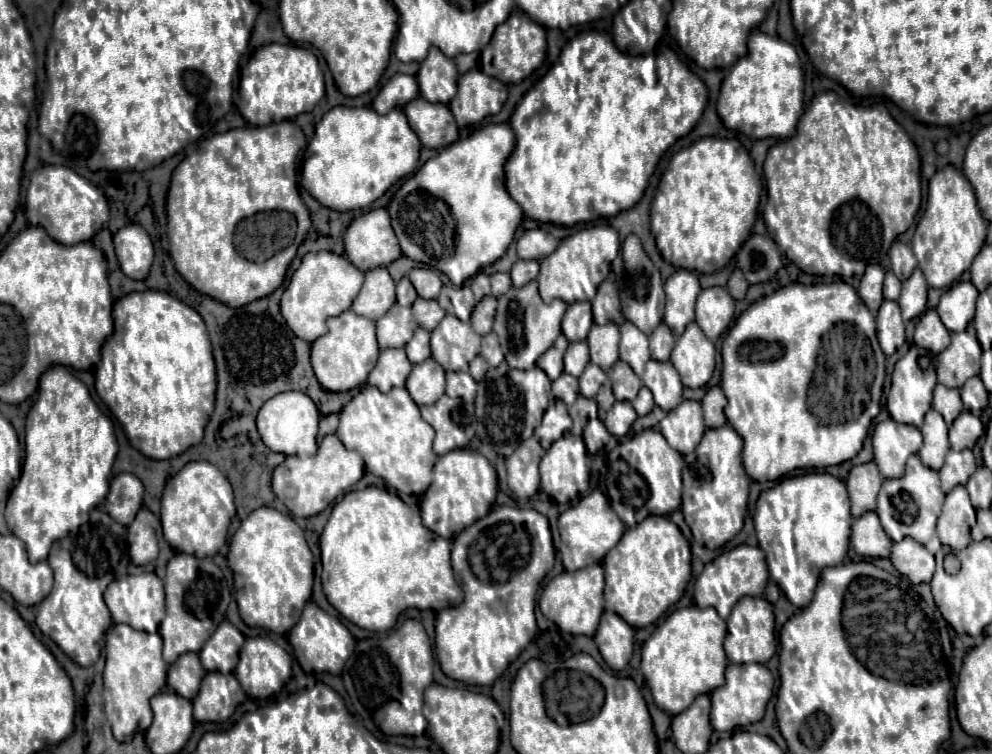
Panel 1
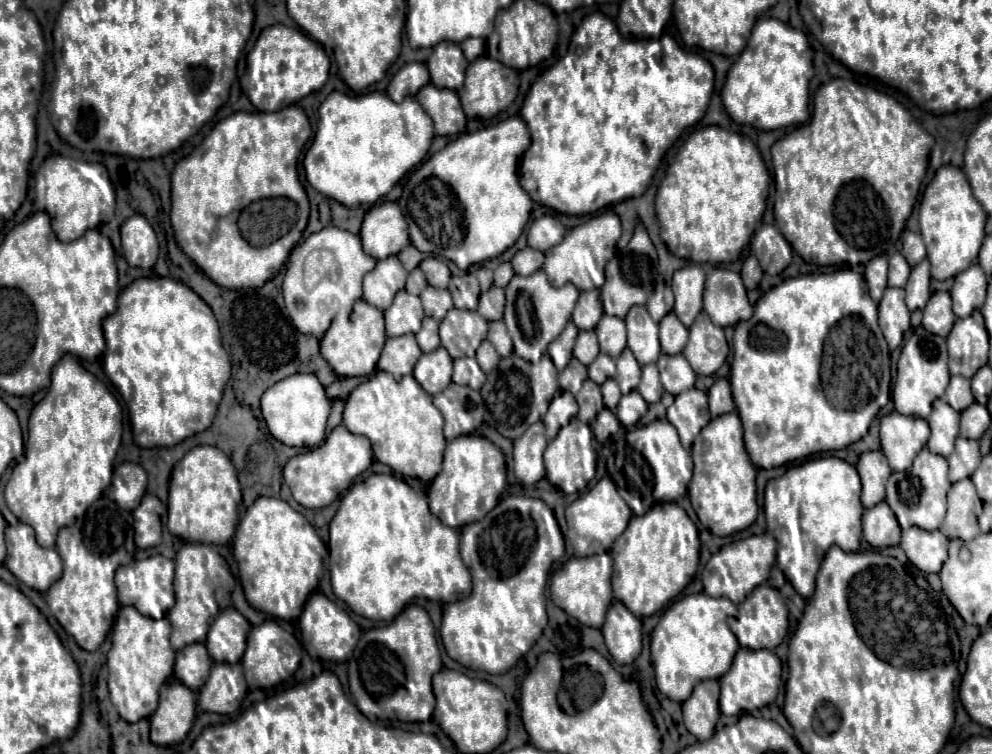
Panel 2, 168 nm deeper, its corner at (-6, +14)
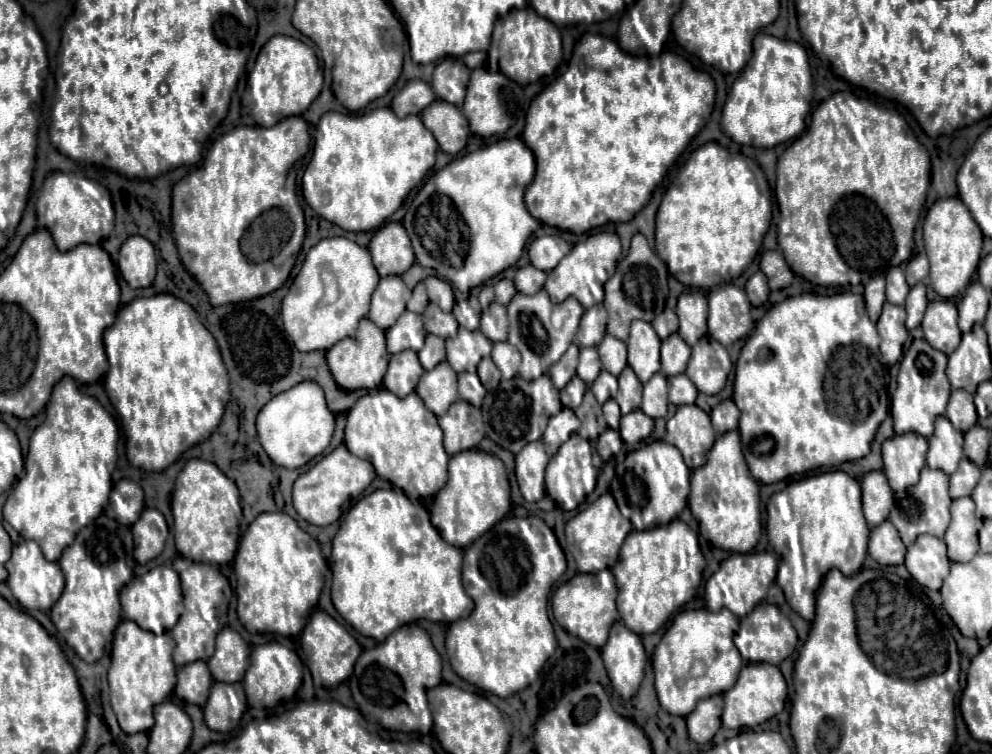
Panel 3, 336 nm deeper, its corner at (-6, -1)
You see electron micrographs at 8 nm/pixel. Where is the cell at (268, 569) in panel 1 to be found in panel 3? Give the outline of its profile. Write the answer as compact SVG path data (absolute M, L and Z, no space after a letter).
M261 513L241 537L235 555L235 575L237 575L237 615L241 623L251 633L279 633L295 637L303 631L309 615L319 601L325 580L332 579L330 566L322 554L319 543L307 535L295 519L287 513Z

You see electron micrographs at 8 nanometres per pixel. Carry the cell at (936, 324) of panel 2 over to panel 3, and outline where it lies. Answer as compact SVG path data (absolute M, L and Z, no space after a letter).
M933 301L929 303L923 317L923 333L925 339L939 351L951 355L961 341L961 331L957 327L957 309L949 301Z

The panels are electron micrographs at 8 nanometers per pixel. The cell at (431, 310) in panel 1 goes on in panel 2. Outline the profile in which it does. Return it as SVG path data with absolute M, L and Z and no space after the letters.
M427 286L421 292L421 300L423 300L425 314L433 320L443 320L445 314L453 308L453 300L451 300L449 290L439 290L439 288Z

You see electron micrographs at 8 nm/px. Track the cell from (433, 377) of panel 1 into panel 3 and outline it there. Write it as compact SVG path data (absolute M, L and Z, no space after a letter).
M441 361L435 369L423 373L423 379L419 379L419 387L415 391L427 409L435 415L443 415L449 405L457 401L457 373L447 361Z

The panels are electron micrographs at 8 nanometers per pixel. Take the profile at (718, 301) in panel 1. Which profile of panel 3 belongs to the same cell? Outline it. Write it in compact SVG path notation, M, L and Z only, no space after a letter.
M725 283L709 291L709 317L707 333L725 347L733 345L737 339L743 339L753 329L751 303L743 289Z

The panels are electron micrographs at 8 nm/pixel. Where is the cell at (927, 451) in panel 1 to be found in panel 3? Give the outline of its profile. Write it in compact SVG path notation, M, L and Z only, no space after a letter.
M939 417L935 421L935 433L929 439L929 453L927 453L927 467L941 469L951 475L963 457L963 433L951 427L947 417Z

